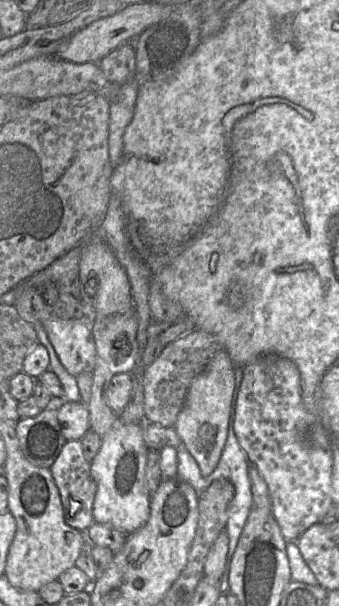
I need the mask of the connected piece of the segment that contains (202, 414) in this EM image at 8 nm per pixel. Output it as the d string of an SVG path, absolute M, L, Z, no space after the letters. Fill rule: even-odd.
M221 349L191 383L174 425L182 445L194 457L204 477L215 470L227 439L235 367L228 352Z

